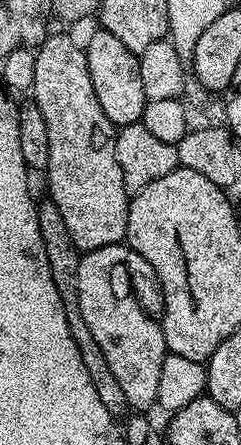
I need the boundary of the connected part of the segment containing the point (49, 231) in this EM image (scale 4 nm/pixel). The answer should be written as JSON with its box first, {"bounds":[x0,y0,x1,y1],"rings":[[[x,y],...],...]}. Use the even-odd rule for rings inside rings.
{"bounds":[37,199,128,419],"rings":[[[49,199],[39,200],[37,207],[40,239],[44,239],[44,255],[48,255],[48,271],[52,271],[52,283],[56,283],[56,291],[60,291],[64,315],[68,315],[68,331],[72,331],[72,339],[76,339],[76,347],[80,347],[80,359],[84,359],[84,367],[88,370],[88,375],[92,375],[92,387],[96,387],[100,403],[104,403],[104,407],[108,407],[108,411],[116,419],[121,418],[128,409],[124,390],[120,387],[119,380],[112,375],[112,370],[100,349],[100,343],[96,342],[87,323],[84,323],[84,315],[80,315],[78,276],[82,253],[76,247],[76,243],[72,243],[72,235],[68,235],[68,227],[64,224],[64,218],[60,216],[60,207],[56,207],[56,203]]]}

